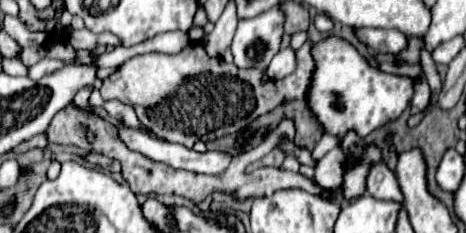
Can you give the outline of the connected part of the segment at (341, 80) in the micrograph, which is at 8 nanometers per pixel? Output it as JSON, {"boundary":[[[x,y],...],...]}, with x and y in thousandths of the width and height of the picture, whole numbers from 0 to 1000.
{"boundary":[[[704,159],[700,176],[670,193],[670,236],[678,253],[678,305],[661,391],[661,451],[704,571],[738,588],[742,562],[760,554],[773,588],[785,588],[794,562],[850,511],[876,459],[880,425],[882,494],[908,476],[923,433],[925,382],[910,322],[893,339],[888,361],[876,330],[820,313],[794,288],[738,167]]]}

